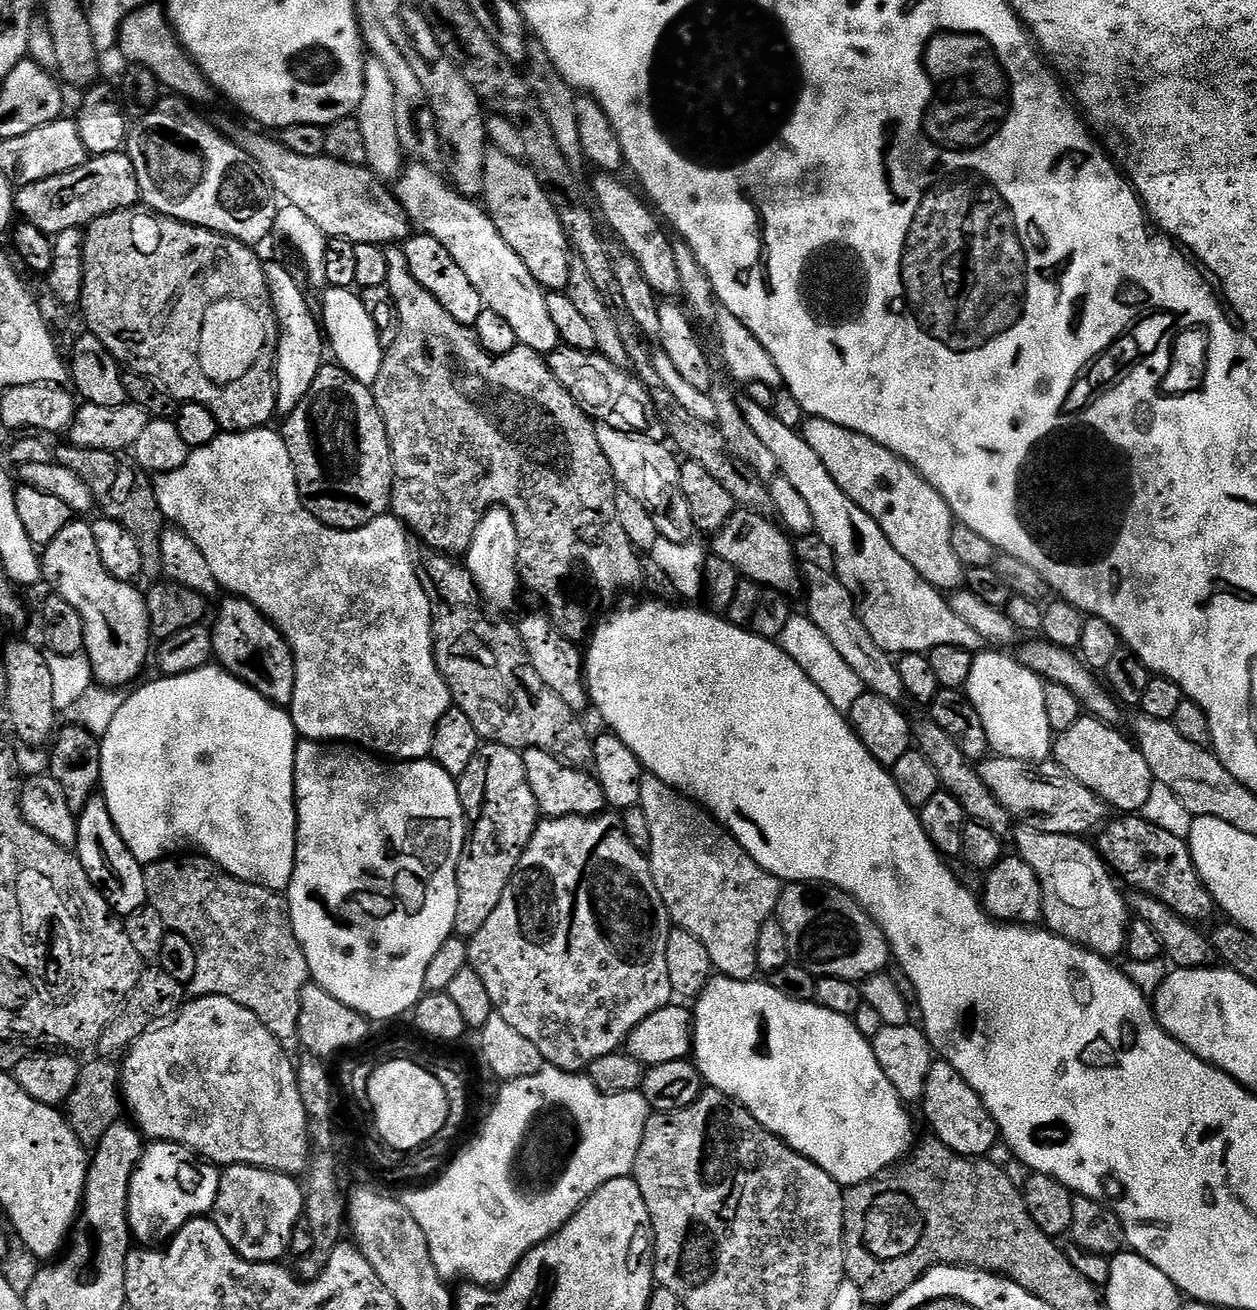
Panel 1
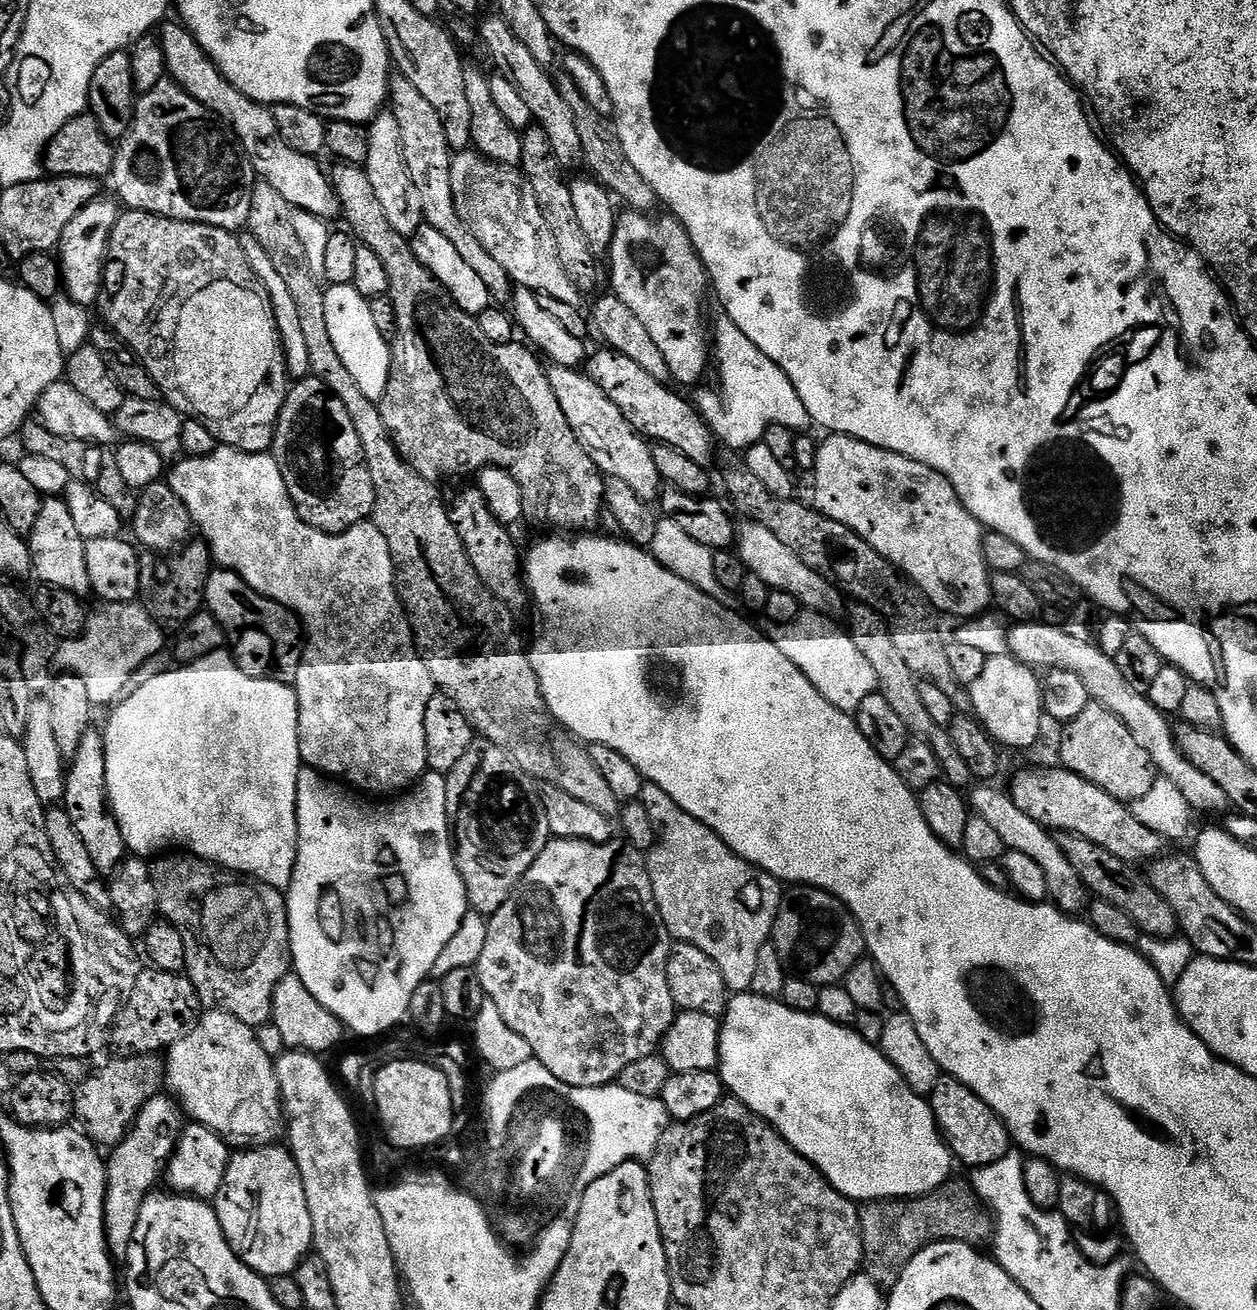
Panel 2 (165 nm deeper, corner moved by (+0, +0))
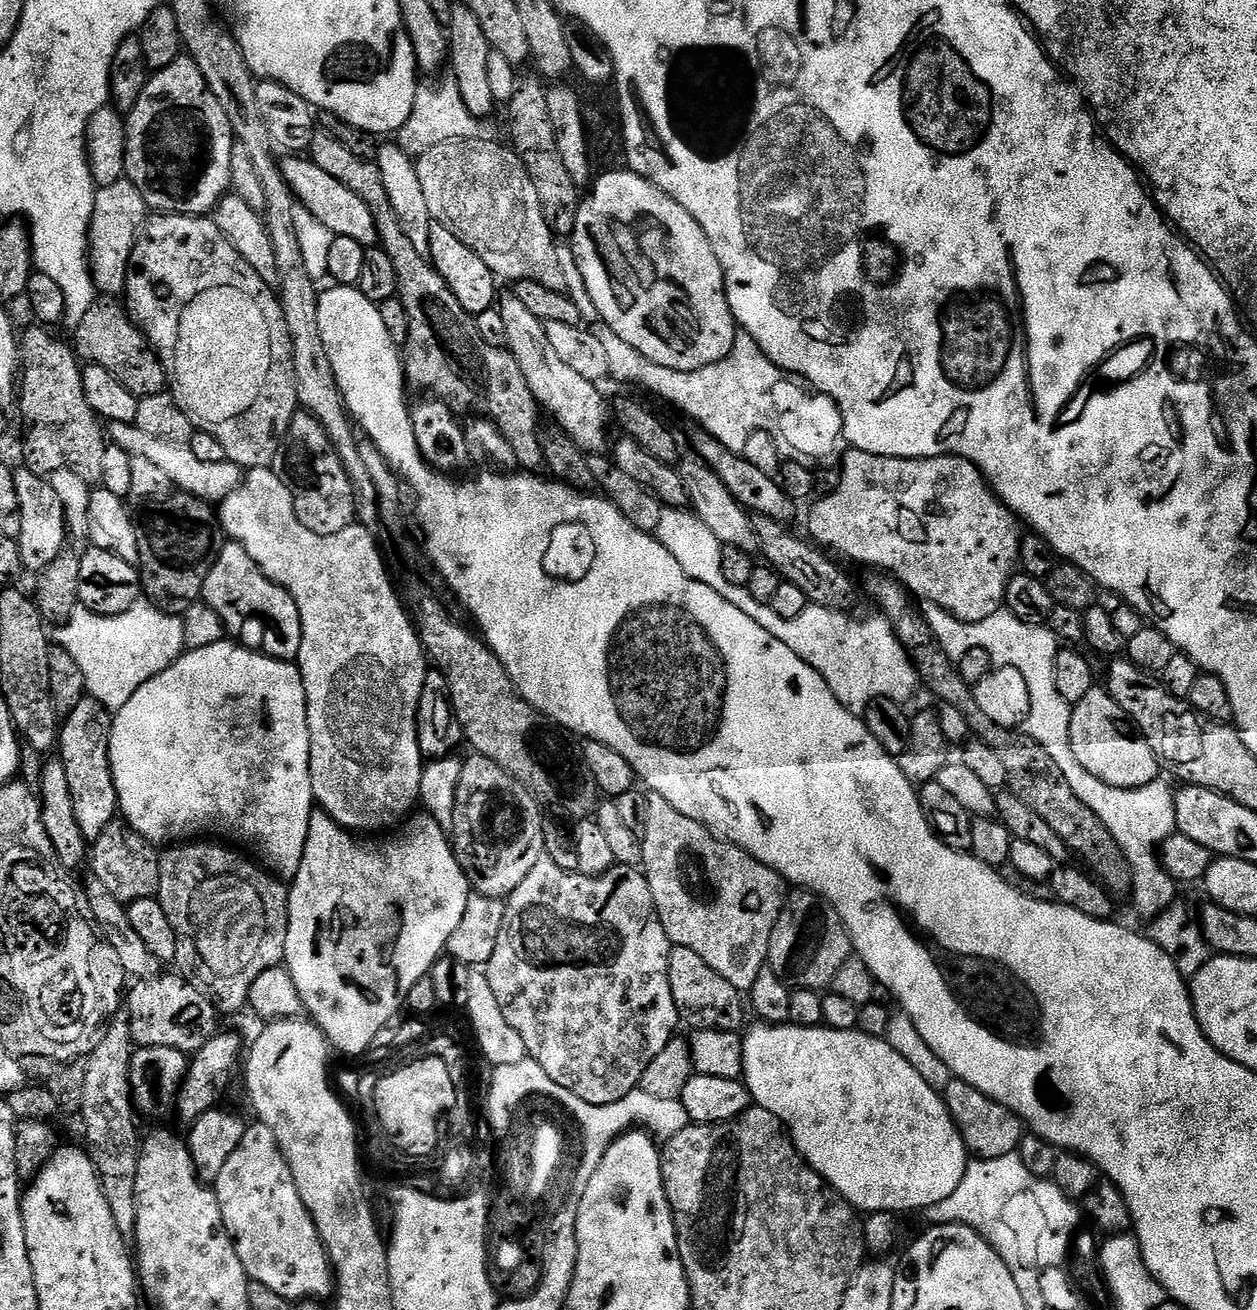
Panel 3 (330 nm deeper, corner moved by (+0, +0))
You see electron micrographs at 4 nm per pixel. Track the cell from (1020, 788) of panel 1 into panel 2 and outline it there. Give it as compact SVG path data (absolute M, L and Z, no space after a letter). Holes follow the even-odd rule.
M1055 767L1028 768L1013 778L1010 794L1014 798L1014 806L1018 806L1022 814L1034 818L1034 822L1053 833L1072 832L1075 836L1086 838L1102 846L1102 850L1110 850L1114 858L1133 866L1151 862L1165 851L1165 836L1138 822L1125 801L1115 800L1106 794L1106 790L1094 786L1094 782L1086 782L1086 778L1074 774L1066 767Z

